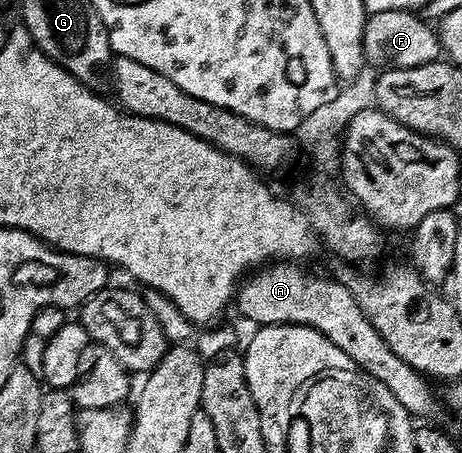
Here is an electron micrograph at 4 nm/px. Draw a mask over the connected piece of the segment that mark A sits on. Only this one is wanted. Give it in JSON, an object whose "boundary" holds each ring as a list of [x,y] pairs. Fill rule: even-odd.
{"boundary":[[[273,261],[251,272],[241,282],[234,296],[234,307],[250,322],[256,323],[252,325],[273,327],[291,323],[297,327],[313,327],[338,345],[338,349],[342,349],[342,353],[346,353],[346,357],[350,357],[356,366],[370,373],[370,377],[382,381],[382,385],[386,385],[386,389],[398,397],[398,405],[402,405],[409,415],[436,415],[440,407],[442,411],[441,400],[428,384],[431,382],[406,365],[406,361],[402,361],[402,357],[398,357],[394,349],[382,341],[378,329],[370,325],[366,313],[362,313],[358,301],[339,278],[327,279],[324,275],[315,275],[296,261]]]}

